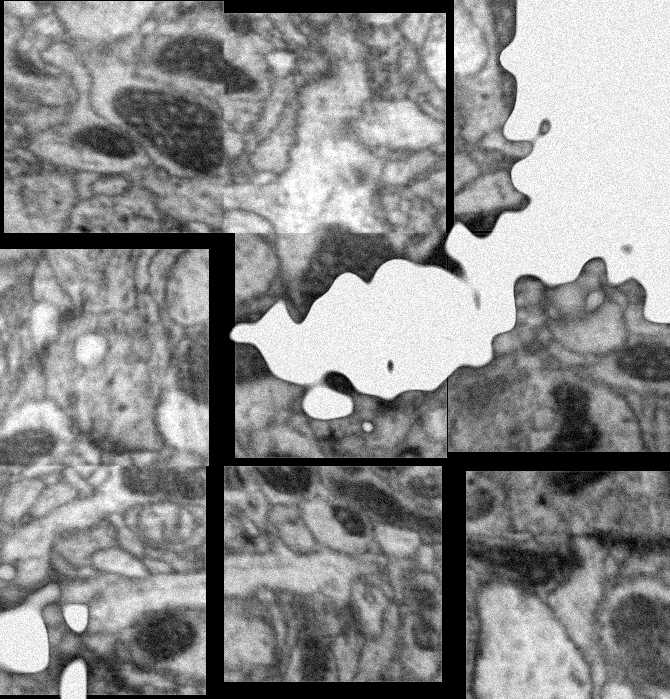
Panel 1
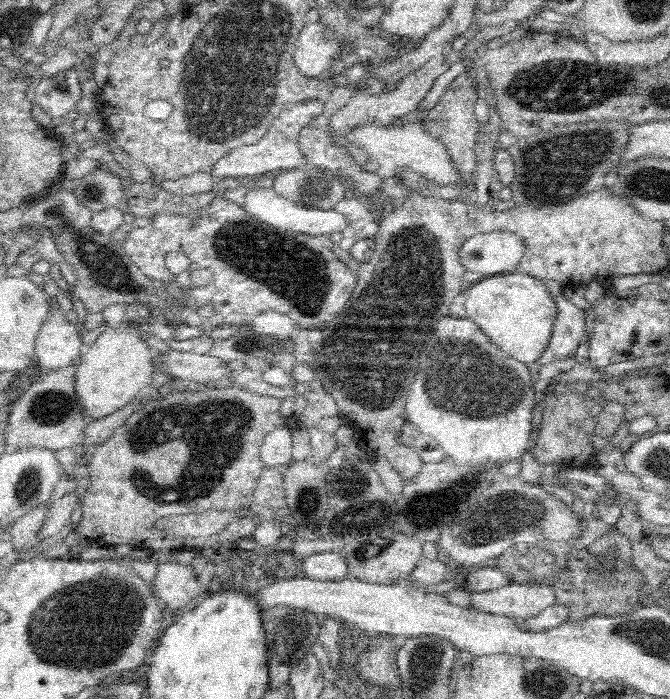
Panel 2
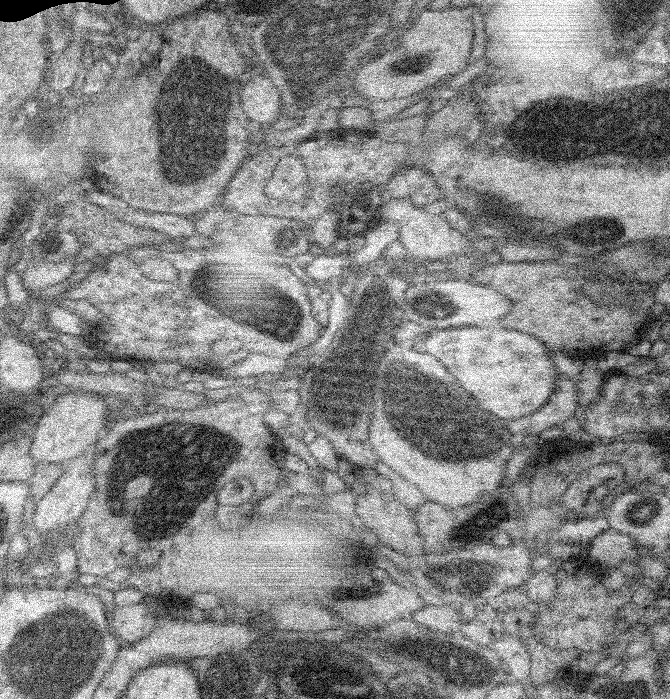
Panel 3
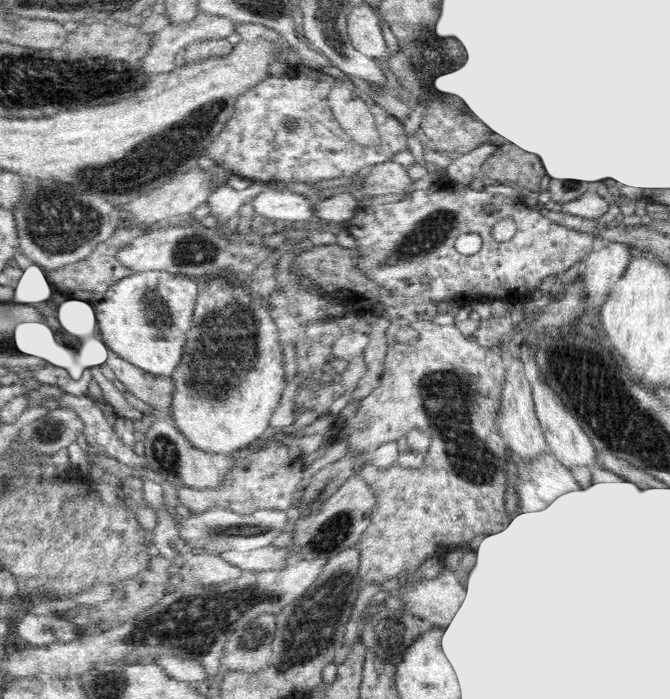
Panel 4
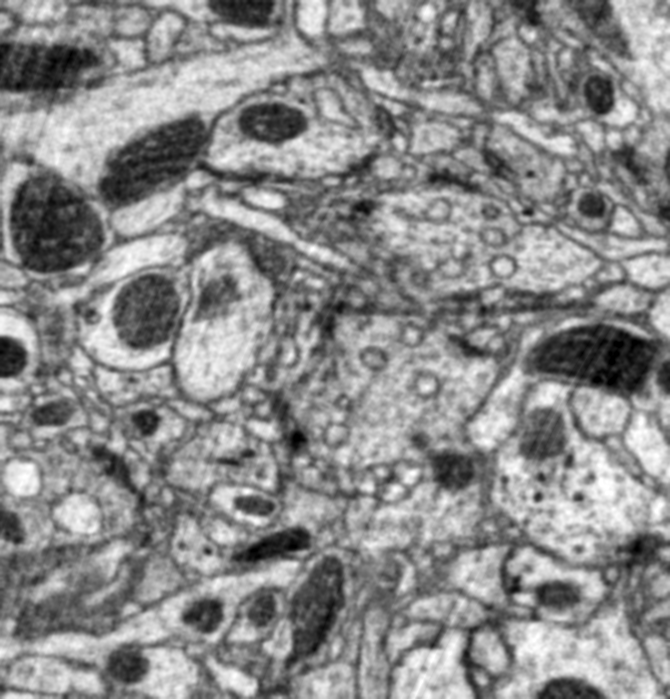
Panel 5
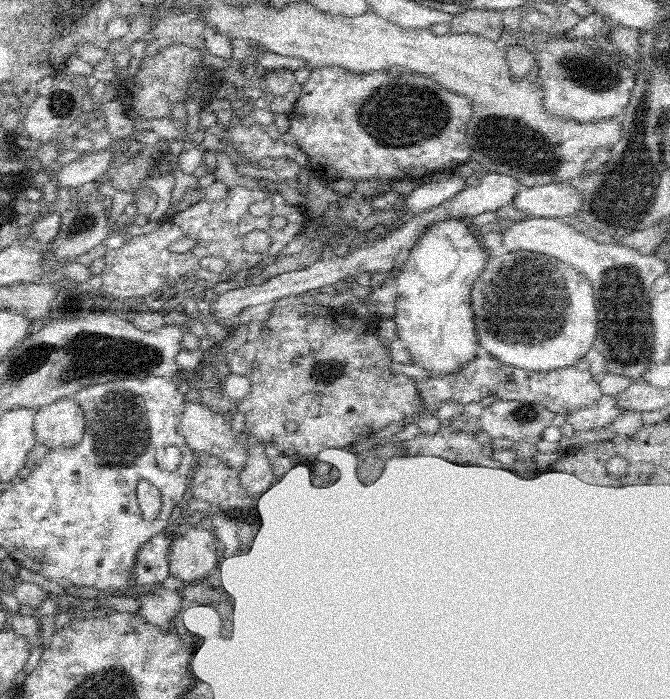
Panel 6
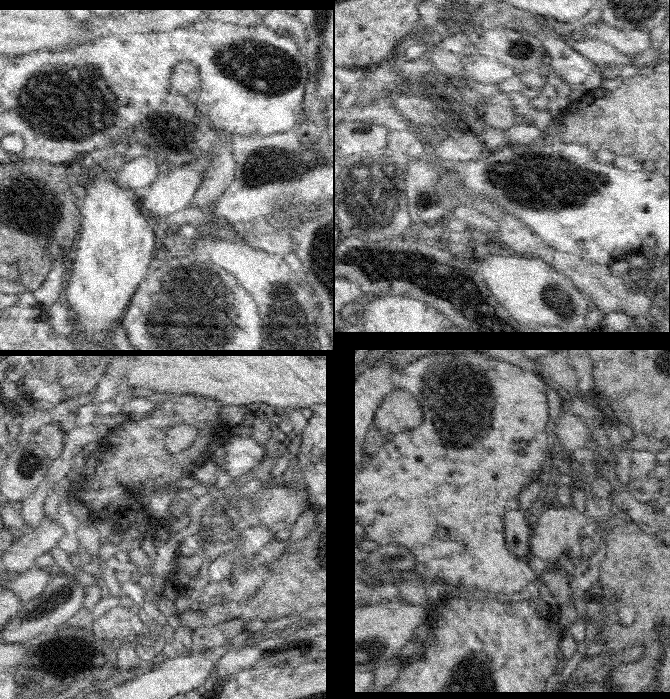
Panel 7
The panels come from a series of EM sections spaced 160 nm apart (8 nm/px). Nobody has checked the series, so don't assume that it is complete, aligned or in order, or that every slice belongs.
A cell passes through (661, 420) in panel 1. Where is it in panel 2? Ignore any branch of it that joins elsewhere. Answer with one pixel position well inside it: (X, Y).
(23, 531)

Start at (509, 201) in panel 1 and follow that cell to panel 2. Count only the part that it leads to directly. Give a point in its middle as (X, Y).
(263, 203)

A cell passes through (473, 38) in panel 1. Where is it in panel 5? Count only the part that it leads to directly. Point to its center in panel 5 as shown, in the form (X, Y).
(347, 16)

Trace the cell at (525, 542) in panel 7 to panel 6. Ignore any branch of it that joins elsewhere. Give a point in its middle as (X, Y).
(152, 565)

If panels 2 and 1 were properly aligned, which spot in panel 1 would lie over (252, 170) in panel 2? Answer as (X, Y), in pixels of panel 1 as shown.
(505, 148)

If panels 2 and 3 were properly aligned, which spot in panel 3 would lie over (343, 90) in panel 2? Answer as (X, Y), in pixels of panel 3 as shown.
(304, 147)

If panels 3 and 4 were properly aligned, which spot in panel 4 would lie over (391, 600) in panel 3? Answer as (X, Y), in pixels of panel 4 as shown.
(268, 560)

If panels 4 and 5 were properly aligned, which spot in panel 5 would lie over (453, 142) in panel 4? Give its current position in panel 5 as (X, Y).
(446, 139)

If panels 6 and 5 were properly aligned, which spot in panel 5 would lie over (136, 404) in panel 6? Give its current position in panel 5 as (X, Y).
(534, 400)

